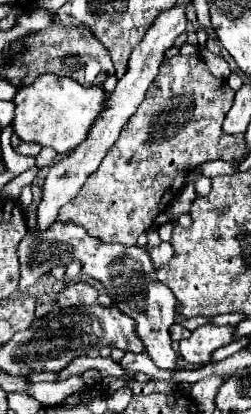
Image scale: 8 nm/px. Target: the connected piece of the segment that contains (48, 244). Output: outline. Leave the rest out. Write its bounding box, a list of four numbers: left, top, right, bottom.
[18,221,180,369]

